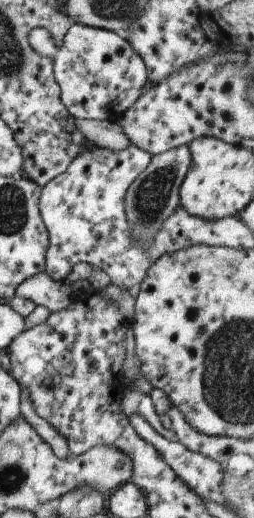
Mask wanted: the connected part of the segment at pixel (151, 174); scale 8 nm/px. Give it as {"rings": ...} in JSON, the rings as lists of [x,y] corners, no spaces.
{"rings":[[[178,146],[164,153],[151,156],[151,162],[128,187],[125,195],[125,212],[130,225],[130,239],[138,247],[146,247],[154,241],[162,225],[180,207],[180,186],[190,169],[191,151],[189,146]]]}

